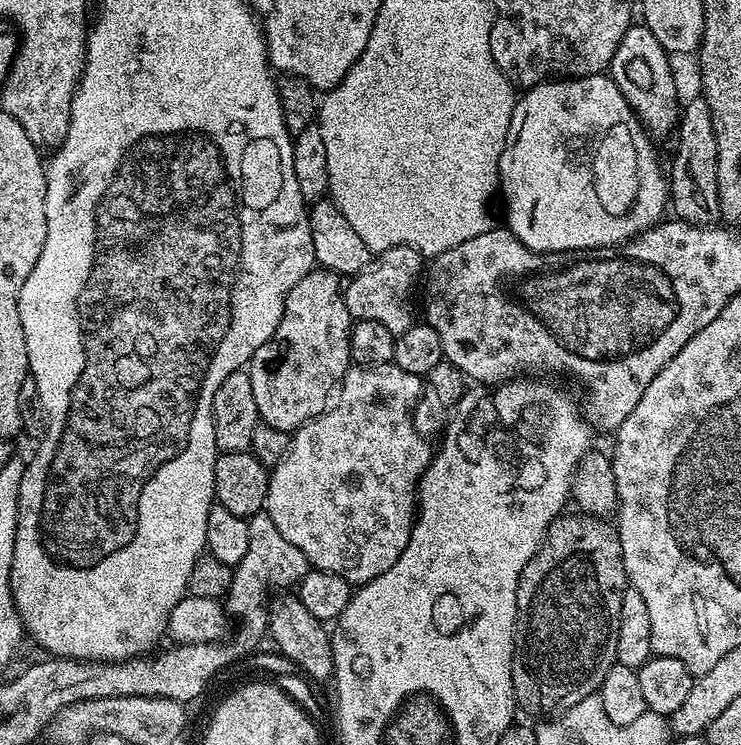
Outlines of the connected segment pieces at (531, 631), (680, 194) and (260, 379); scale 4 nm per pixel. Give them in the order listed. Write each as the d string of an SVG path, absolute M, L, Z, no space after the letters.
M561 514L557 516L556 521L548 527L546 542L541 544L538 551L534 554L534 558L530 558L530 562L526 562L526 566L520 575L520 585L516 591L516 610L519 613L516 622L518 635L516 637L516 655L512 658L512 681L516 691L516 703L521 709L529 708L530 711L544 716L540 718L552 718L557 714L563 714L578 702L582 702L582 698L595 696L603 689L606 674L610 674L613 664L616 663L618 622L622 614L622 598L624 597L624 589L629 587L628 575L624 569L624 559L622 558L619 531L613 525L611 528L607 524L609 521L599 516L585 514L568 515Z
M696 98L683 105L680 114L680 123L678 125L678 137L680 136L680 141L676 144L676 157L672 160L672 176L670 172L670 208L672 208L677 217L683 220L685 224L695 224L697 226L712 226L720 220L720 195L718 194L718 178L716 177L716 135L714 134L714 126L712 125L712 115L708 109L708 103L703 100L703 98Z
M313 268L306 274L306 278L302 278L302 282L294 286L294 290L290 290L274 334L266 343L258 346L246 368L250 386L254 386L254 402L263 423L291 434L329 407L334 389L343 381L350 367L353 327L353 318L346 310L341 277L328 268Z

